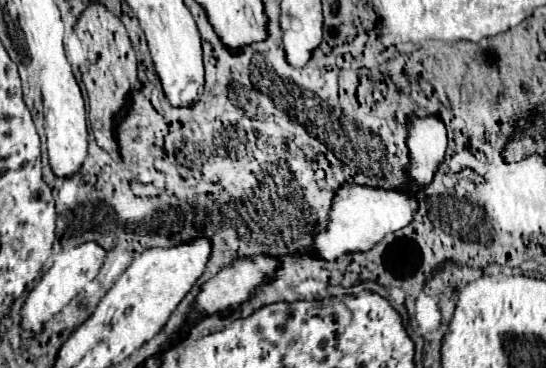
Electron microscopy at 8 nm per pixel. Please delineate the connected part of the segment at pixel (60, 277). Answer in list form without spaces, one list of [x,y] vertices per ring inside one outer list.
[[[86,242],[86,244],[74,246],[70,250],[64,250],[54,260],[52,268],[36,282],[30,296],[26,298],[26,304],[22,308],[22,328],[40,332],[48,318],[58,314],[76,294],[80,294],[84,290],[86,282],[90,282],[98,276],[98,270],[102,268],[104,260],[106,260],[106,250],[102,246],[98,246],[96,242]]]

